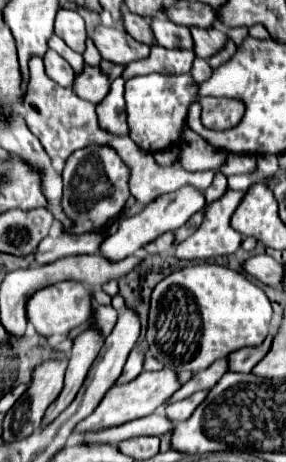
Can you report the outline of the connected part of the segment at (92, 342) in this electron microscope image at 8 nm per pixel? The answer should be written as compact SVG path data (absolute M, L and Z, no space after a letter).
M84 331L74 339L70 363L66 369L64 389L58 395L58 399L50 405L50 409L46 409L46 417L42 419L42 427L50 425L50 421L54 421L54 417L58 417L74 401L78 389L82 387L82 381L86 377L88 367L92 365L94 357L100 351L100 345L102 345L102 337L96 331Z

